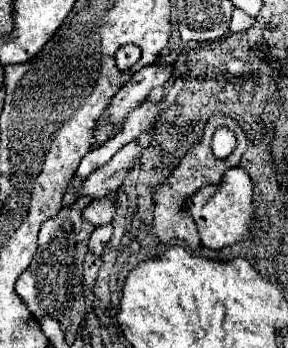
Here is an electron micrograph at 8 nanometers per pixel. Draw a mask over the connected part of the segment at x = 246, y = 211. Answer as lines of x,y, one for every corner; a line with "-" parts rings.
229,169
219,185
209,185
199,189
193,197
189,197
189,211
199,227
201,243
209,249
223,249
233,247
249,239
253,221
255,221
255,207
253,207
253,183
245,169

